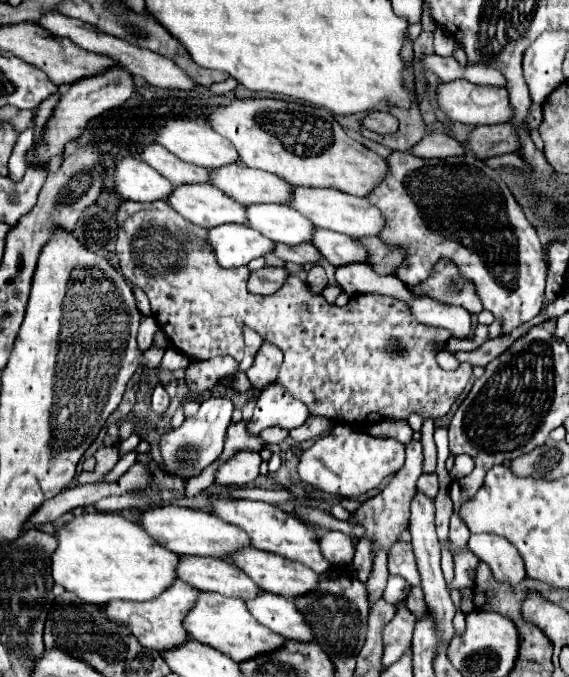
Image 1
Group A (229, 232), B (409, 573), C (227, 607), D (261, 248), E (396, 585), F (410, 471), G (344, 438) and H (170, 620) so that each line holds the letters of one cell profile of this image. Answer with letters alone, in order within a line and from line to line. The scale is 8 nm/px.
A D
B
C
E
F
G
H

